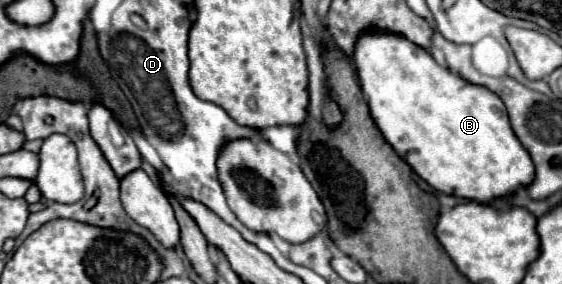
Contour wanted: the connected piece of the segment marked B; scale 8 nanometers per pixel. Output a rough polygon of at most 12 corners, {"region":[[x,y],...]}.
{"region":[[392,33],[354,63],[384,139],[436,191],[534,181],[502,99]]}

